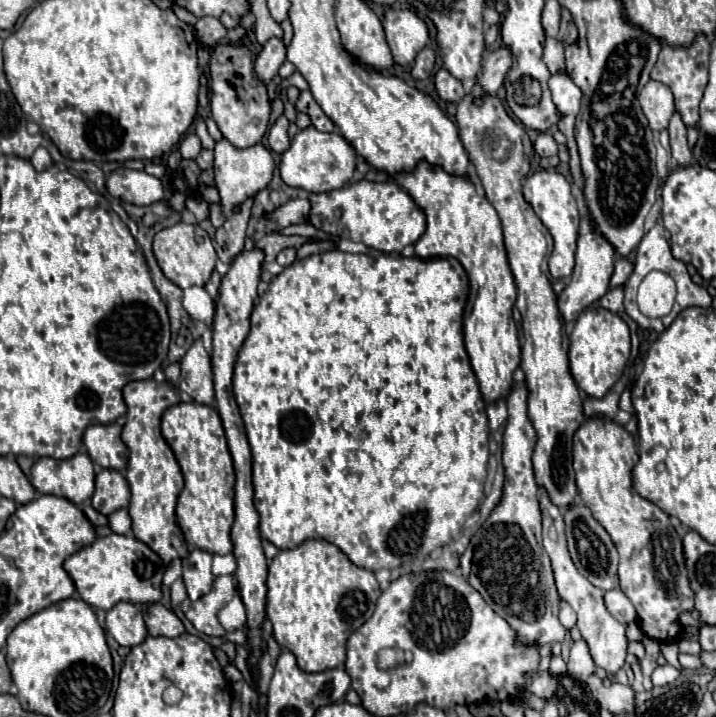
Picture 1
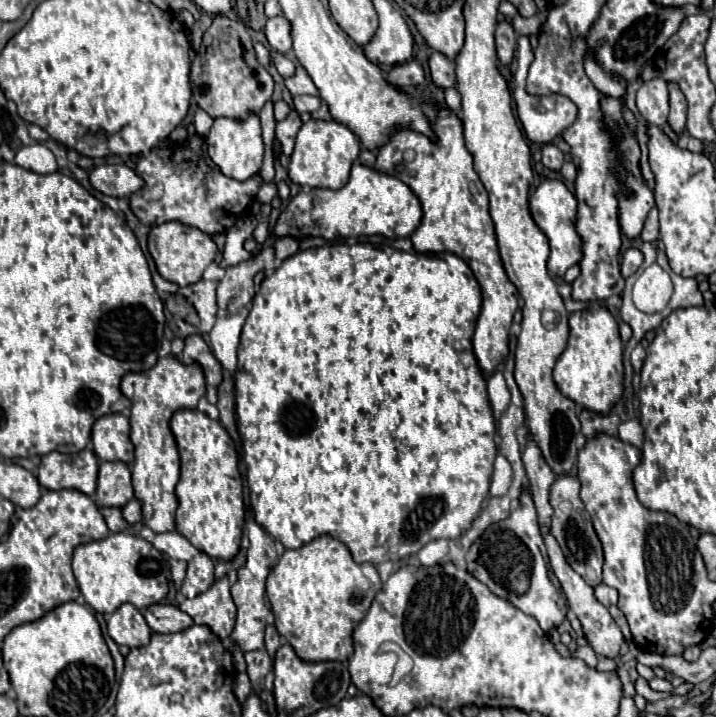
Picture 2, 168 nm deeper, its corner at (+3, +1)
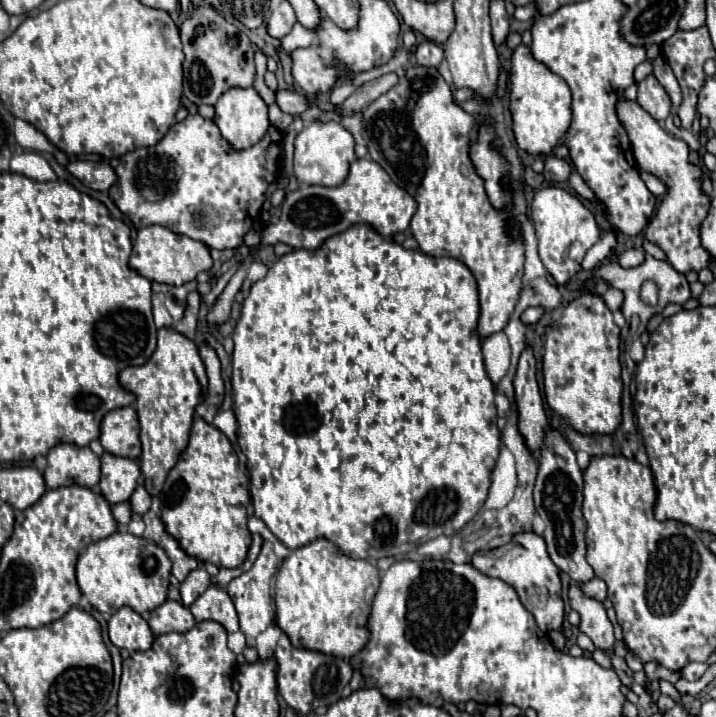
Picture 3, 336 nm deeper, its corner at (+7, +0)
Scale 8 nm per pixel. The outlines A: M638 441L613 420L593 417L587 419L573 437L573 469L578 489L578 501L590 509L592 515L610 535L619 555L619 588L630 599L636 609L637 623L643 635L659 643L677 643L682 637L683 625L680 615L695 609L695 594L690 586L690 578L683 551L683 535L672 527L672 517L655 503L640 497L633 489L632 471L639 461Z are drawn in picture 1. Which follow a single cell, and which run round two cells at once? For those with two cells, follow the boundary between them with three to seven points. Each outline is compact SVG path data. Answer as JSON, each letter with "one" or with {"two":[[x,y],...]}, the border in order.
{"A":"one"}

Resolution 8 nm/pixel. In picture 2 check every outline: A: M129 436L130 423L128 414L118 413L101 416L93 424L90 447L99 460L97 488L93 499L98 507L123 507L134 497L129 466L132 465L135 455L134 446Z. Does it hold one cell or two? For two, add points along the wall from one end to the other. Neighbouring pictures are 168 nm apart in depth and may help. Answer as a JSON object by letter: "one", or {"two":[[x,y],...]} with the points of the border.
{"A":{"two":[[99,461],[122,461],[128,466]]}}

